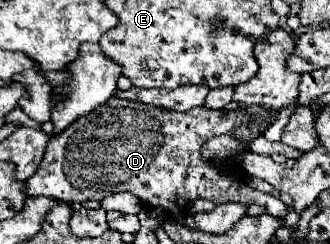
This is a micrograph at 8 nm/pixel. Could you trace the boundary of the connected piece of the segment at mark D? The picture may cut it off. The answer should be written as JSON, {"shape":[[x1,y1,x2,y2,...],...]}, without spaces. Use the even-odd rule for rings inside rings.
{"shape":[[112,96,94,112,76,118,66,130,54,134,46,146,46,154,38,172,26,180,28,196,52,196,60,202,104,200,110,194,130,192,148,208,160,208,172,218,182,216,196,198,212,200,214,204,240,202,258,204,272,216,286,216,288,206,272,194,258,192,246,184,246,174,222,166,214,166,202,156,202,146,218,136,232,134,238,126,248,124,252,116,268,124,276,112,272,108,250,106,244,110,212,110,206,106,190,112,174,112,154,108,138,100]]}

